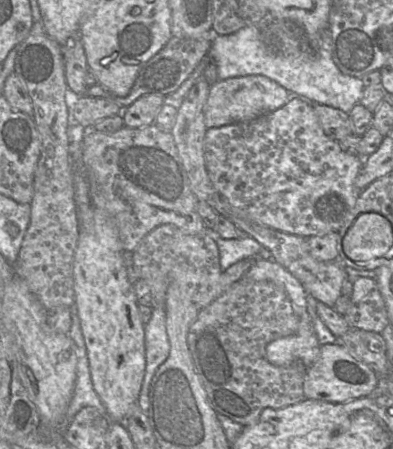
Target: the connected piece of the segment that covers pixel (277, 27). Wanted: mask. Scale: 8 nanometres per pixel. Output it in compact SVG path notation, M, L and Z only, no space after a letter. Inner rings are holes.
M271 21L243 27L230 35L215 36L209 52L194 72L175 92L165 95L166 104L178 108L209 63L217 66L219 80L262 75L281 85L291 96L304 98L310 103L331 106L345 113L349 113L360 102L365 87L361 78L343 74L334 63L329 27L320 34L314 50L297 25L289 21Z

